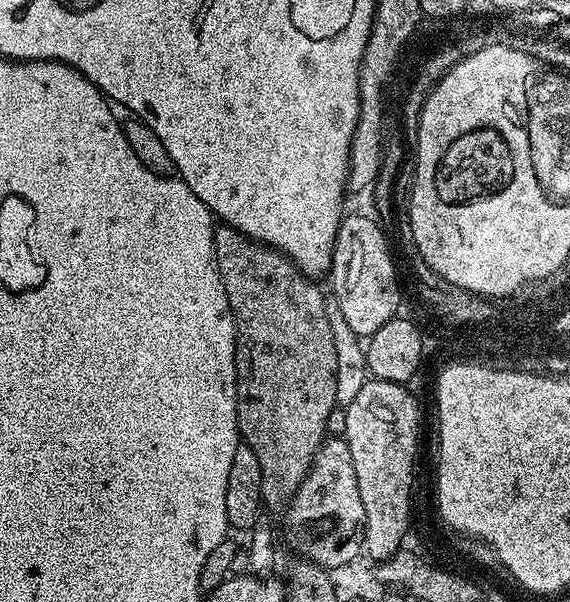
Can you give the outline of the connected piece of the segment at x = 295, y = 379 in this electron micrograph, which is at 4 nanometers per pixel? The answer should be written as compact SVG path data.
M220 226L212 233L212 247L216 270L220 273L220 281L226 290L228 305L234 318L236 327L236 425L240 431L240 439L254 450L254 458L258 458L258 470L262 470L262 490L260 495L263 503L272 508L283 509L286 501L296 491L298 485L304 481L306 474L312 468L312 458L316 455L321 444L326 439L326 422L332 411L338 406L335 396L335 371L337 369L337 355L334 350L334 335L331 334L329 319L326 318L324 305L325 293L315 279L305 276L303 270L295 264L289 256L283 256L277 248L262 244L259 240L251 240L238 230L227 226Z

